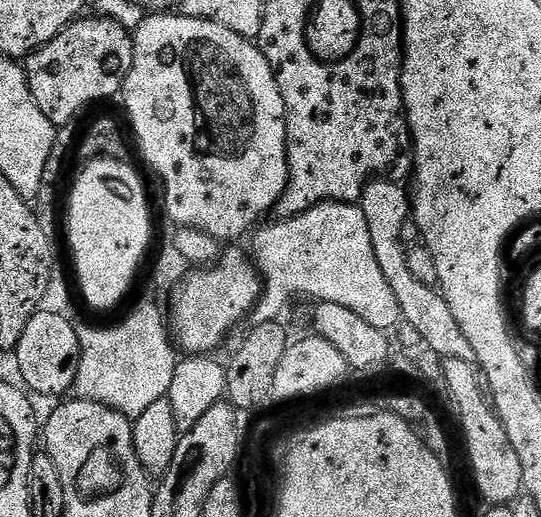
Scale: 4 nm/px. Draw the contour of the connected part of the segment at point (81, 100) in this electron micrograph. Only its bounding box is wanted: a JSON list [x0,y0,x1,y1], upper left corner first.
[24,17,134,128]

